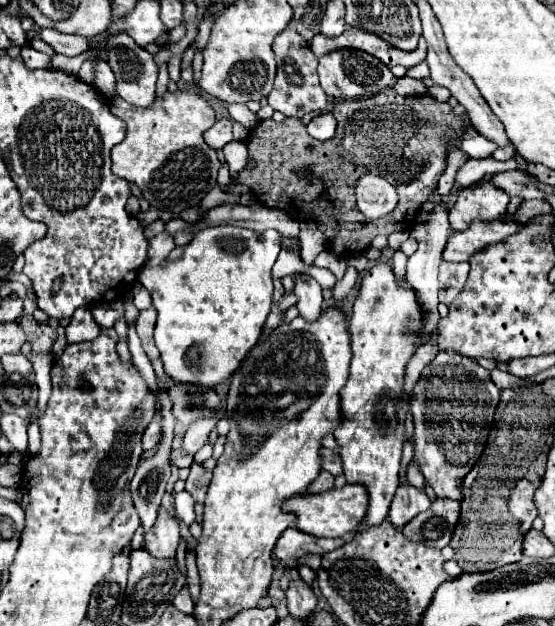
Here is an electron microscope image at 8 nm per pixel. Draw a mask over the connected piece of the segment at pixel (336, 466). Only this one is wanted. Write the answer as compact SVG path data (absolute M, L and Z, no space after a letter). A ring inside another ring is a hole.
M320 448L320 456L322 456L322 470L330 472L332 476L340 476L342 474L342 464L336 452L328 450L328 448Z

